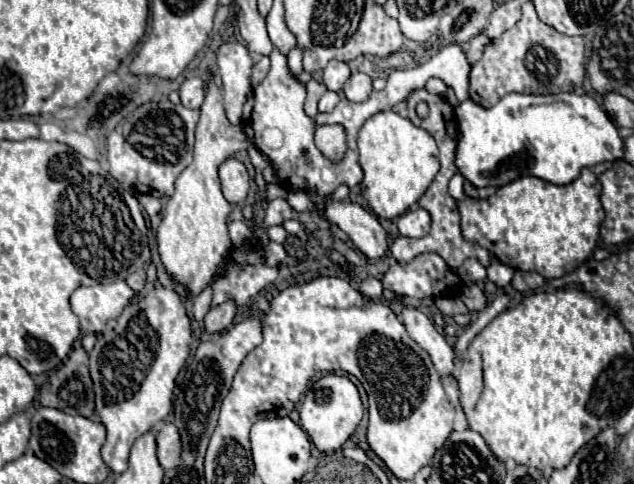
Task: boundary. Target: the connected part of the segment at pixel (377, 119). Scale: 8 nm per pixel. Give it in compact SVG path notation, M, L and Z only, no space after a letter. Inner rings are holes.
M381 111L371 119L367 119L367 123L359 131L357 145L359 145L359 165L363 169L361 195L379 219L395 219L403 215L409 207L413 207L421 199L421 195L431 185L431 179L439 171L439 149L435 139L431 139L427 131L415 127L407 117L401 117L395 111Z

